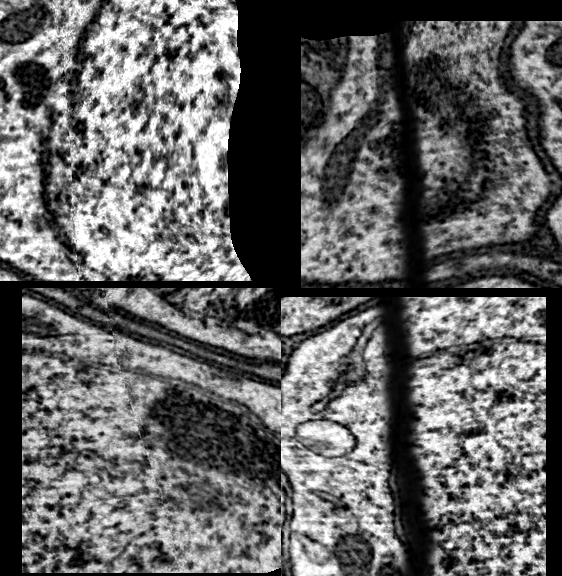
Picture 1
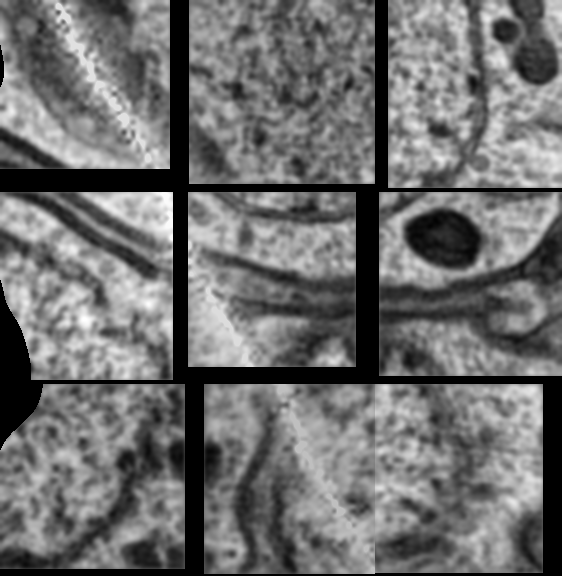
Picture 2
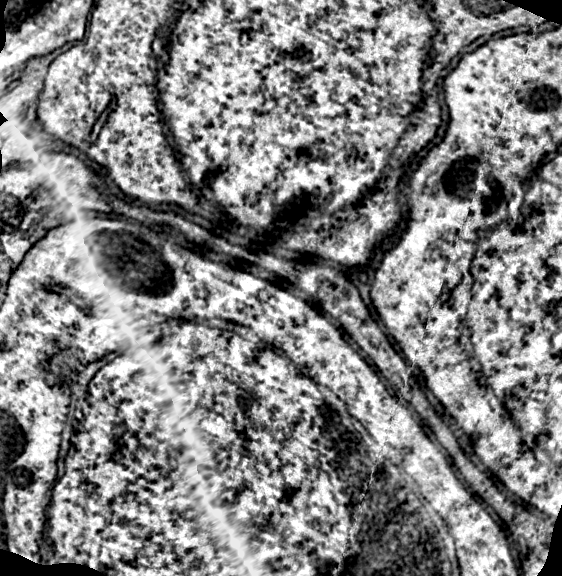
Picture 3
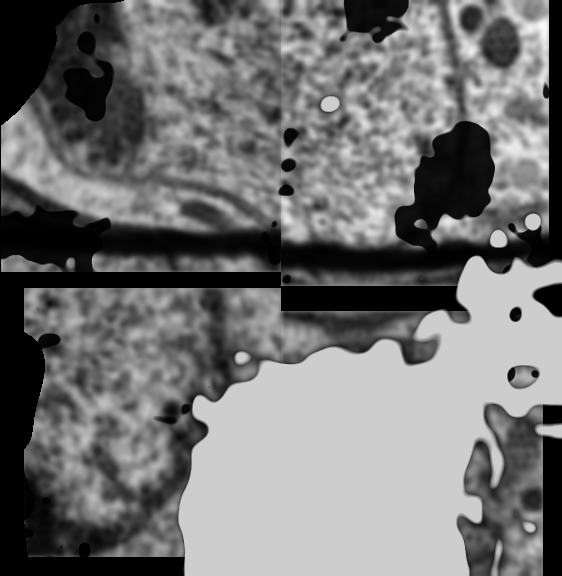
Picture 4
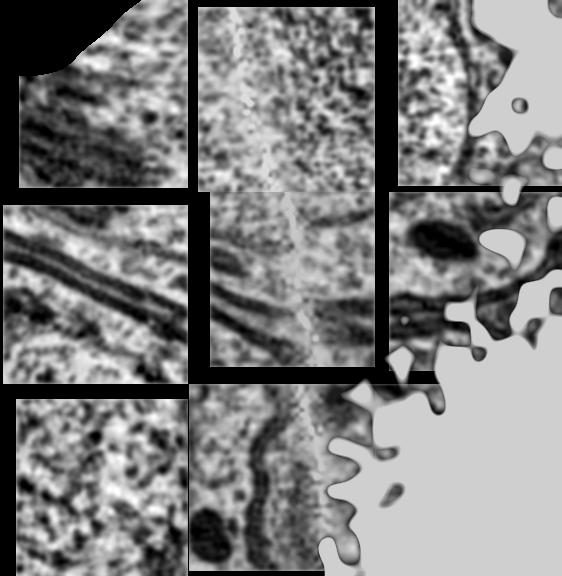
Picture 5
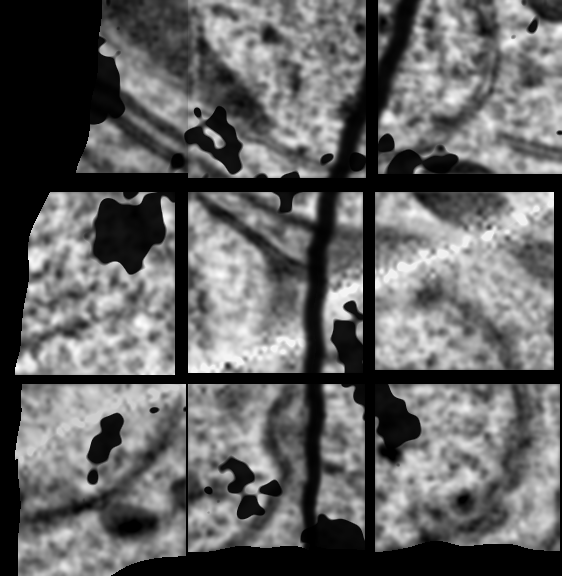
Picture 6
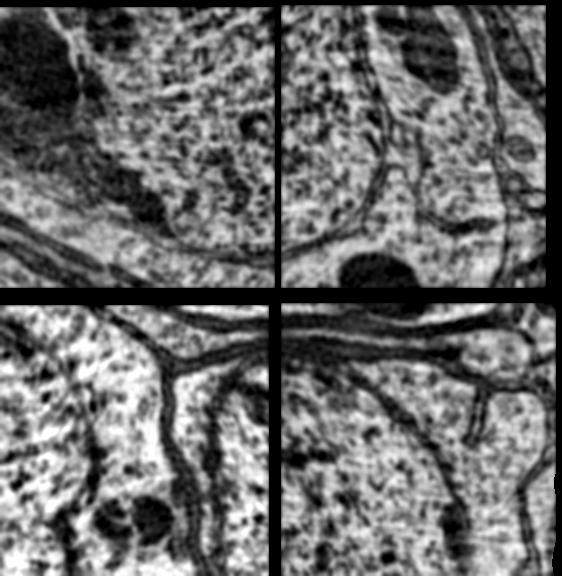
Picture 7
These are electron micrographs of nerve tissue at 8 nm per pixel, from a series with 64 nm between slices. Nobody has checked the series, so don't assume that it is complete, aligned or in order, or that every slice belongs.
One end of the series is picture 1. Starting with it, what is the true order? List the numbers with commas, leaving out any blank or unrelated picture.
1, 5, 4, 2, 6, 3, 7

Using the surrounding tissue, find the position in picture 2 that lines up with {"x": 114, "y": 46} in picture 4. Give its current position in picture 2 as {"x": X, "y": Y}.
{"x": 110, "y": 17}

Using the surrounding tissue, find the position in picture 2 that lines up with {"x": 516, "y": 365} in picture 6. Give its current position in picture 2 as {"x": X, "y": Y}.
{"x": 466, "y": 427}

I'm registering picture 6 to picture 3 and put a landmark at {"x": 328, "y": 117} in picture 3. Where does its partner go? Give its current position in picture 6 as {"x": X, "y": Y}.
{"x": 333, "y": 395}

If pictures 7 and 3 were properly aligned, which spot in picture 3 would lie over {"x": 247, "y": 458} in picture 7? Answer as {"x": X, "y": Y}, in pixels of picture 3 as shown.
{"x": 342, "y": 173}

